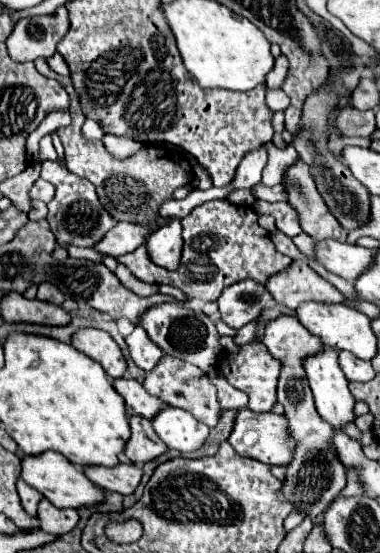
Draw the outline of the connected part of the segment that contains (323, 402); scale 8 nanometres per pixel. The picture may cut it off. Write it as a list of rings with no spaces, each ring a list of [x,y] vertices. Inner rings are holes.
[[[324,347],[324,351],[320,351],[316,355],[304,357],[302,367],[306,371],[306,379],[308,379],[308,385],[312,389],[312,395],[314,395],[316,409],[318,409],[320,417],[324,421],[328,421],[334,429],[338,429],[342,423],[354,421],[354,413],[352,413],[352,409],[354,409],[354,397],[348,391],[348,379],[346,379],[346,375],[340,371],[338,351],[330,349],[330,347]]]

